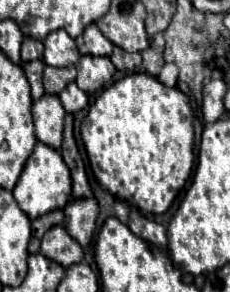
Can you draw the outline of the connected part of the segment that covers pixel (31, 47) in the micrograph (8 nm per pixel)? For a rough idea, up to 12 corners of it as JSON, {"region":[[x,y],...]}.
{"region":[[25,37],[21,45],[21,61],[43,59],[43,43]]}

